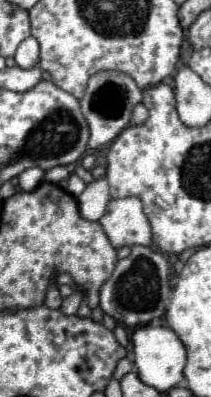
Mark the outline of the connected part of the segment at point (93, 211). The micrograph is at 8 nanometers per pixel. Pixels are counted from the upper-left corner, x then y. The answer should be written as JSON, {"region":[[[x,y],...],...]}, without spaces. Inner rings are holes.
{"region":[[[106,178],[90,182],[86,190],[78,196],[80,214],[84,220],[90,220],[90,222],[98,222],[106,214],[108,202],[110,202],[110,192],[108,192]]]}

